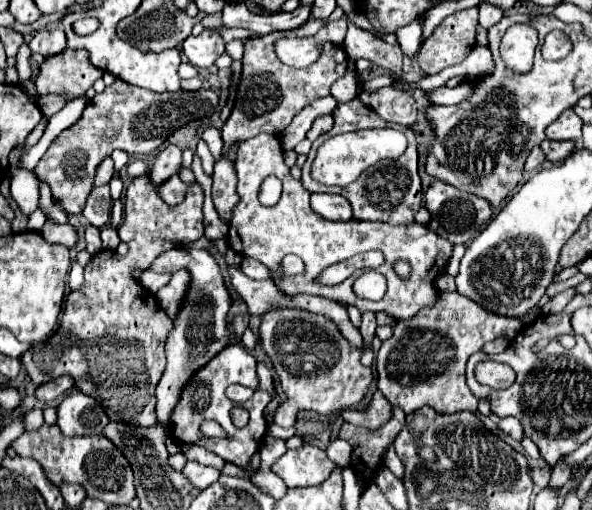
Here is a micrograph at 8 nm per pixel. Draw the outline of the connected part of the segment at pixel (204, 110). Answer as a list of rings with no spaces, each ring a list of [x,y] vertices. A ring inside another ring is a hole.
[[[115,79],[111,87],[105,87],[103,93],[97,93],[87,103],[81,119],[51,143],[35,167],[35,173],[49,185],[53,199],[59,201],[67,213],[81,213],[93,189],[95,169],[107,155],[115,149],[123,149],[129,155],[149,155],[157,151],[179,127],[195,119],[211,117],[217,107],[219,97],[211,89],[153,93]]]

